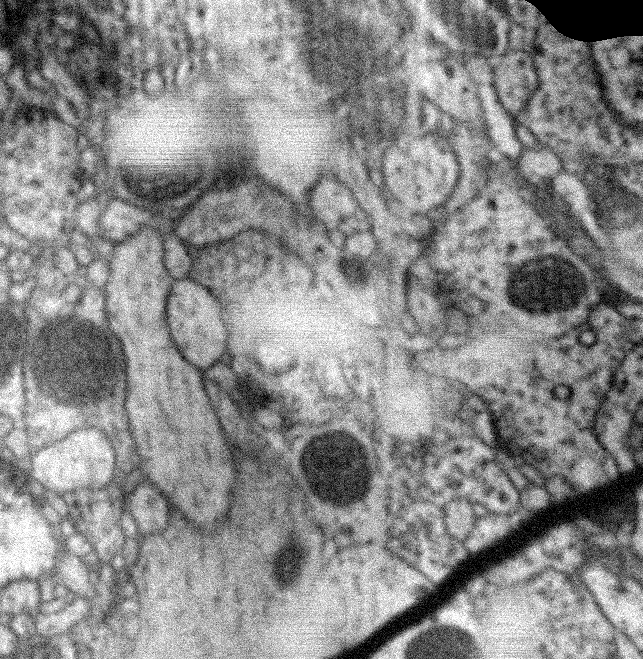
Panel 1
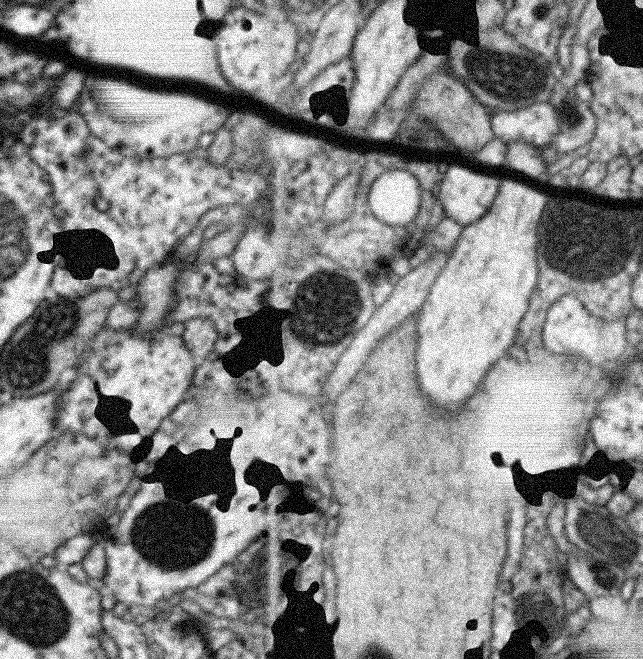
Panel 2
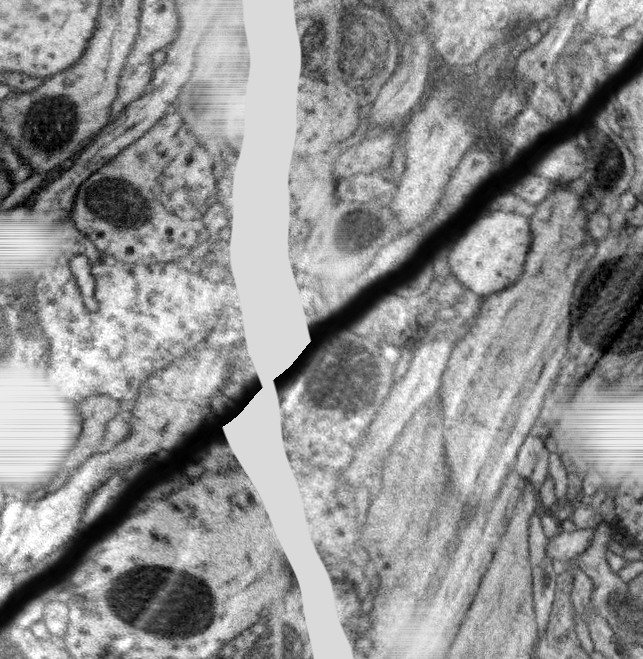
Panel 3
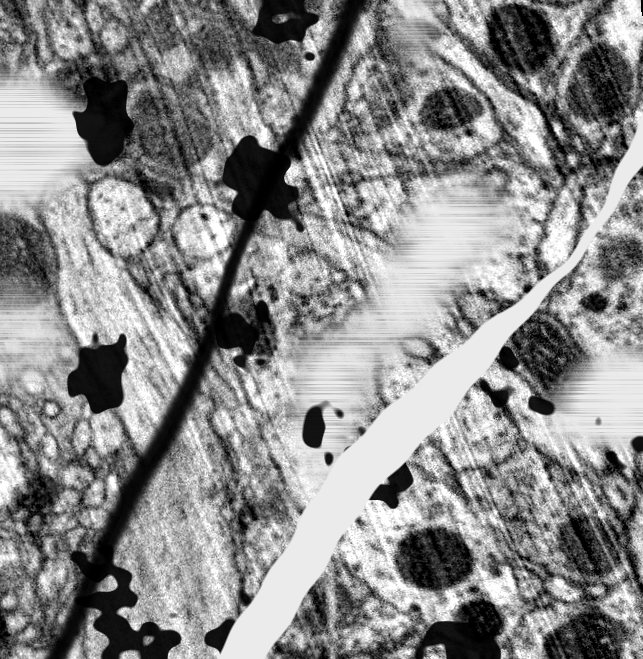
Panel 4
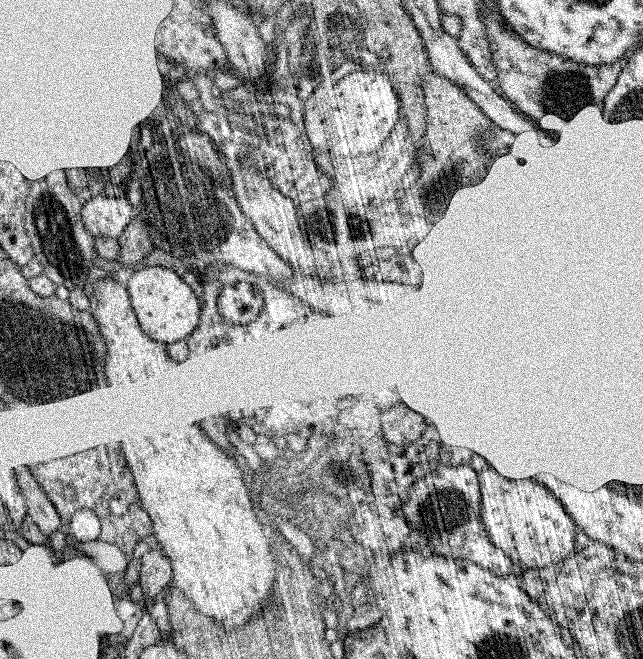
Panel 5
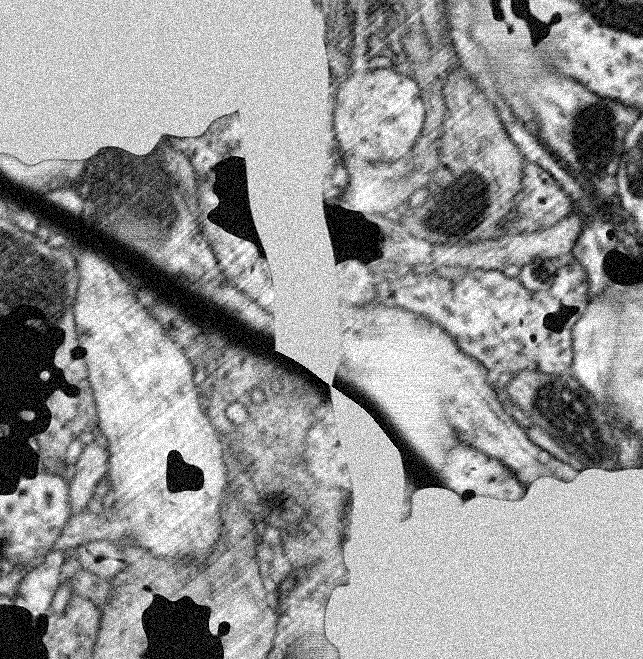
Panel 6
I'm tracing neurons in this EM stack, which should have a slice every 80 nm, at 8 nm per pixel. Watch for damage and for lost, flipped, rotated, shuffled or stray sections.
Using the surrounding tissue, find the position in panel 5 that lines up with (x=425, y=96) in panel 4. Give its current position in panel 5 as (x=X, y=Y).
(x=478, y=160)

